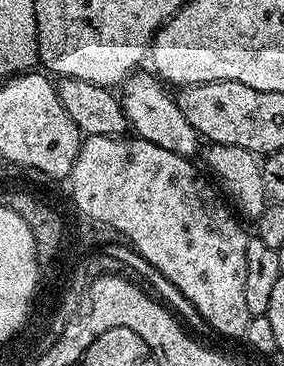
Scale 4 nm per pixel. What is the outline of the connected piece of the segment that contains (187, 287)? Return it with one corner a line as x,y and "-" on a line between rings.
92,135
83,137
70,175
74,178
73,190
82,209
112,223
115,235
123,231
130,234
134,242
141,246
142,253
139,256
148,260
153,268
159,269
187,298
193,312
195,310
216,333
226,338
241,339
252,317
244,296
248,231
241,226
243,223
235,217
231,207
227,203
226,207
218,199
219,191
214,191
190,162
193,161
185,154
160,148
160,144
152,144
137,136

